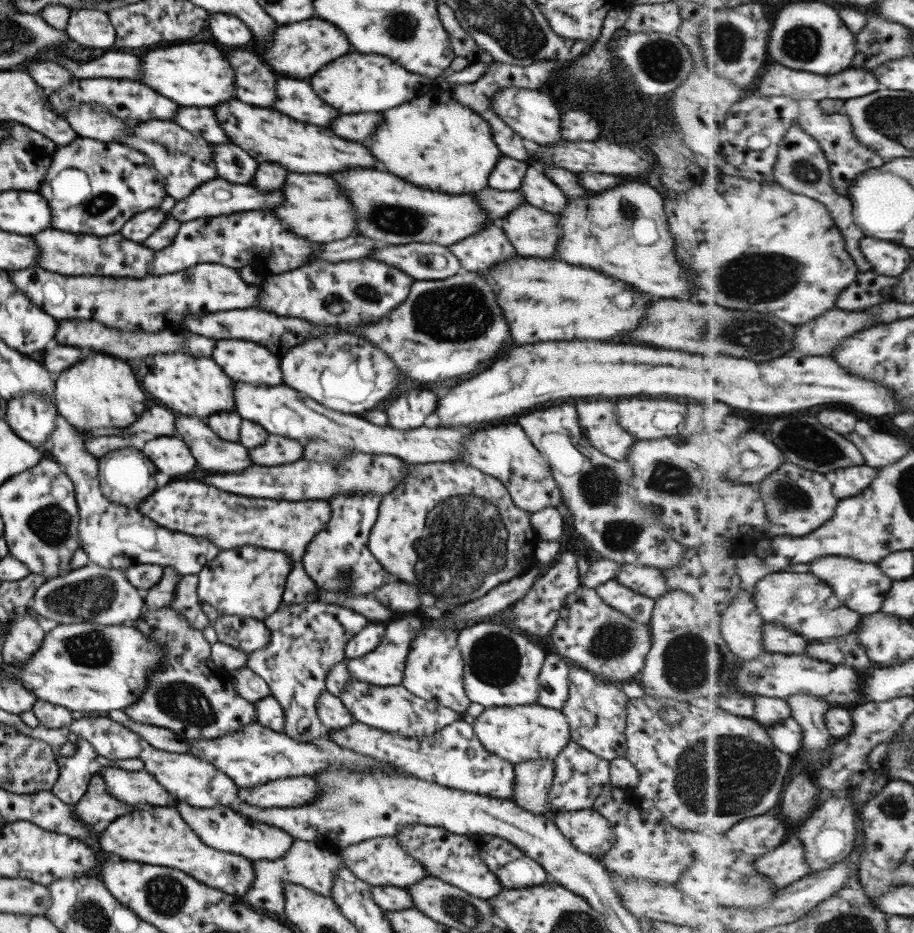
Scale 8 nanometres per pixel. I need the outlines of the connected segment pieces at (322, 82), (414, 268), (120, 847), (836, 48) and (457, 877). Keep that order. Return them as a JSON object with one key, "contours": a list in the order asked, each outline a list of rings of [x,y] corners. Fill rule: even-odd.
{"contours":[[[[356,52],[340,56],[340,60],[324,66],[320,72],[312,76],[310,84],[326,104],[338,108],[342,114],[382,112],[436,90],[435,79],[408,72],[386,56]]],[[[438,244],[380,245],[372,259],[400,268],[415,280],[444,280],[463,270],[458,258],[448,247]]],[[[140,806],[140,809],[132,809],[130,813],[101,827],[99,845],[104,852],[124,856],[124,861],[176,868],[231,895],[247,894],[254,882],[254,867],[249,858],[204,844],[180,816],[176,806]]],[[[798,2],[788,4],[778,16],[773,18],[775,28],[772,31],[771,51],[776,62],[794,68],[794,70],[808,70],[824,76],[836,75],[852,66],[856,54],[858,54],[858,38],[856,34],[846,26],[842,16],[836,8],[822,4],[822,2]]],[[[406,824],[398,831],[395,838],[414,859],[428,869],[428,874],[432,877],[485,901],[502,892],[503,886],[498,877],[482,861],[477,843],[469,836],[450,833],[446,828],[426,824]]]]}

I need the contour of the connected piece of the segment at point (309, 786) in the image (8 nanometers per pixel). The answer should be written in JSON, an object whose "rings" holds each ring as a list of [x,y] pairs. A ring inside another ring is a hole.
{"rings":[[[306,776],[284,777],[254,788],[238,788],[237,801],[264,808],[292,808],[312,804],[318,796],[318,785]]]}

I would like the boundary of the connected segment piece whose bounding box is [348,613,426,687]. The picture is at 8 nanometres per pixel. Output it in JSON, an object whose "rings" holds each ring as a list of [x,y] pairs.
{"rings":[[[415,614],[389,621],[385,624],[385,635],[380,644],[372,649],[372,652],[348,660],[348,672],[350,678],[358,679],[360,682],[376,684],[376,686],[393,687],[400,685],[406,668],[406,657],[410,651],[410,641],[424,629],[424,622]]]}

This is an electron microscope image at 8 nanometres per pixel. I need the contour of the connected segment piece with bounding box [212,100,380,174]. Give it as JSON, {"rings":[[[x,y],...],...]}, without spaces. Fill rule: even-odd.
{"rings":[[[230,100],[230,104],[212,106],[214,113],[230,142],[244,149],[252,158],[259,163],[268,160],[276,160],[290,172],[300,174],[334,174],[344,172],[352,168],[378,168],[380,162],[374,158],[372,150],[364,146],[362,142],[352,142],[336,136],[328,128],[318,128],[314,124],[302,124],[292,120],[290,116],[284,116],[280,112],[248,106],[240,100]]]}

